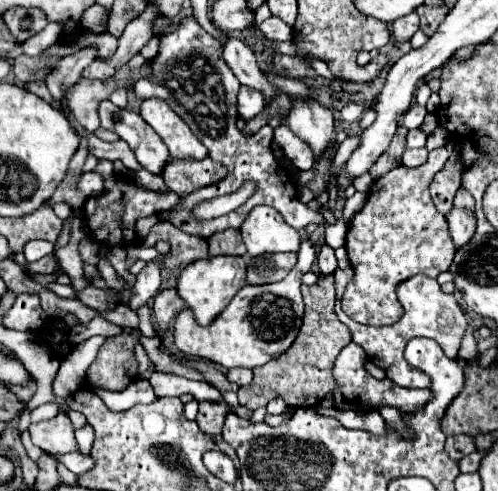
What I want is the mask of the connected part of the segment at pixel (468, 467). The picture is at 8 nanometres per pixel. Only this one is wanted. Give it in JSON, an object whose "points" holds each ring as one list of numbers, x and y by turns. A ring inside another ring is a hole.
{"points":[[472,452,468,456,464,456,458,466,460,466,460,472,476,472,478,466,480,466,480,460,482,460,482,454,480,452]]}

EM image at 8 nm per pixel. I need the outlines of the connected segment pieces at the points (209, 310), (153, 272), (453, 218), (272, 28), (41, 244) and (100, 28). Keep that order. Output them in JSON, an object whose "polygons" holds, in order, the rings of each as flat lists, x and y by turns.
{"polygons":[[[210,256,192,262,180,272,178,294,184,298,186,306,194,310,198,324,210,324,230,302,230,298,246,284,246,260,242,256]],[[148,262,146,268,138,274,138,280,132,288,130,300,128,300,128,308,138,310,144,304,148,304,150,298,154,298,160,290,160,266,158,262]],[[452,208,450,214,446,214,448,226,450,226,450,236,454,238,456,246,466,244,474,232,476,232,476,216,468,208]],[[270,16,270,18,264,20,262,24,258,24,258,28,260,28,260,30,266,34,266,38,270,38,270,40,278,40,278,42,292,40,292,28,286,26,280,18]],[[30,240,30,242,28,242,28,250,30,250,30,252,24,252,26,260,28,260,28,262,36,262,36,260,52,254,52,252,54,252,54,244,48,242,48,240]],[[94,4,82,14,82,22,80,24,82,24,84,32,98,34,98,32,106,32,106,22,108,22,108,12,102,6]]]}

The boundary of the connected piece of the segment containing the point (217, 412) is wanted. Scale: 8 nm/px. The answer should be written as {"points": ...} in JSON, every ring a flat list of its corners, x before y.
{"points":[[200,402,196,424,204,434,216,436,222,432,224,426,224,416,232,410,228,404,214,404,214,402]]}

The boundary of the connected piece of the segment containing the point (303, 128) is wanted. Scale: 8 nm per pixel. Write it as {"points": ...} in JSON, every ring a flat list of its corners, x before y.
{"points":[[292,100,292,102,294,106,286,116,286,124,296,136,308,142,314,152,314,166,310,170,302,170,298,176,300,186,306,186,310,180,314,180,316,164,332,140,334,116,328,108,324,108,318,102,298,102,298,100]]}

